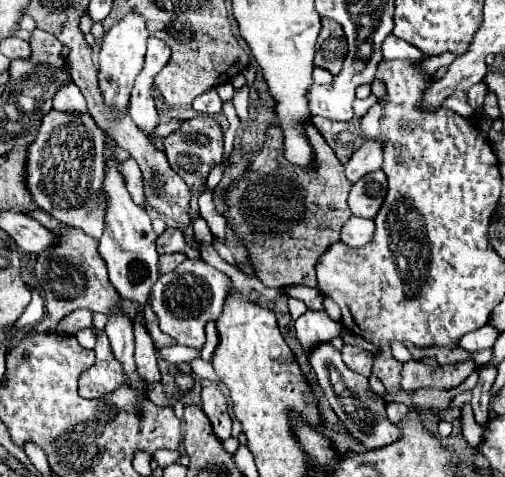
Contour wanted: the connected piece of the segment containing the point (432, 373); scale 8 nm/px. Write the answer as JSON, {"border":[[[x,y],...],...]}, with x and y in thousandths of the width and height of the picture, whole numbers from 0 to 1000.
{"border":[[[923,751],[919,759],[879,763],[879,767],[848,767],[824,755],[808,755],[796,763],[794,813],[903,813],[919,792],[927,792],[943,776],[943,759]]]}

